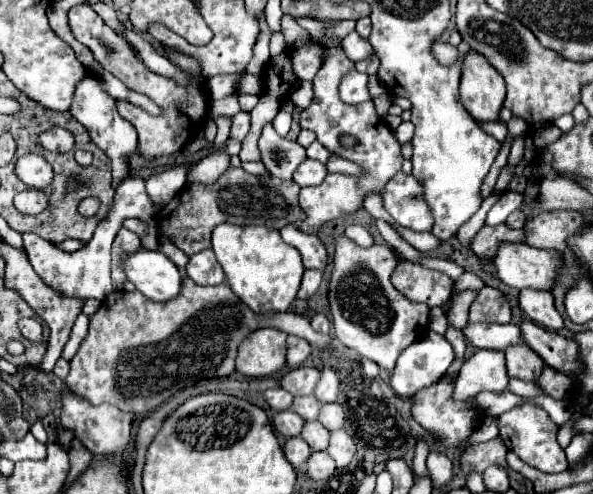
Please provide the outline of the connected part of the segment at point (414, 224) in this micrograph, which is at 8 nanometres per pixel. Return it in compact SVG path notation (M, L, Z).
M399 171L391 177L381 193L385 211L401 225L411 231L431 231L433 215L423 199L421 183L413 175Z

